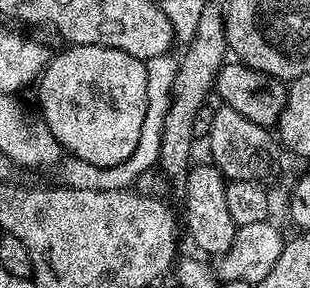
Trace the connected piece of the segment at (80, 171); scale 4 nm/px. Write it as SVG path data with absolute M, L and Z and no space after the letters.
M164 53L155 59L145 62L147 71L147 115L143 119L143 131L139 131L139 143L135 151L123 163L115 167L95 167L95 163L87 163L87 159L70 156L64 162L65 177L68 188L79 191L115 191L128 189L139 179L143 171L154 168L159 159L159 145L163 143L163 125L169 111L169 100L173 94L173 84L177 74L178 58Z

